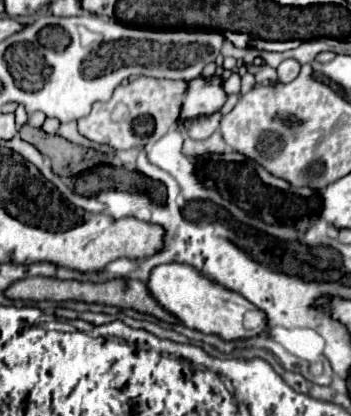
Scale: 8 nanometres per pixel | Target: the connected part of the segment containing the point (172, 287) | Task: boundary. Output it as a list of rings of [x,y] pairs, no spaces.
[[[169,262],[155,266],[147,280],[149,294],[163,306],[169,314],[173,314],[187,328],[195,328],[205,334],[217,334],[223,340],[239,340],[257,336],[267,326],[265,314],[257,310],[251,302],[247,302],[241,294],[231,292],[227,288],[215,288],[211,280],[203,280],[195,268],[179,262]]]

